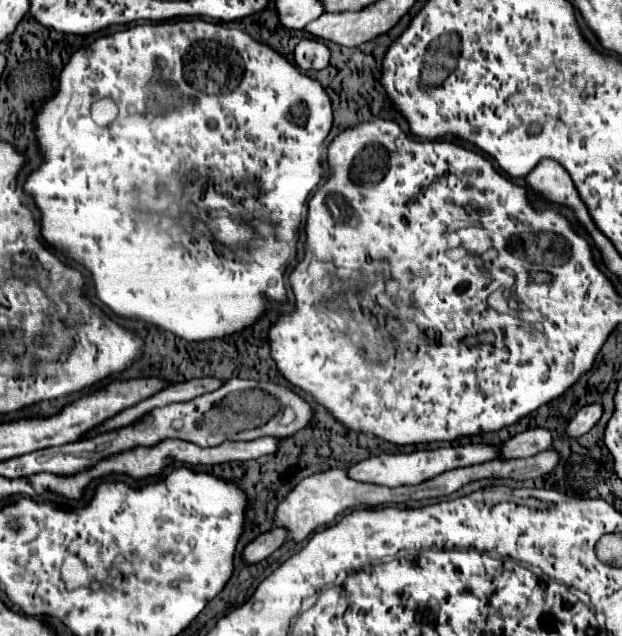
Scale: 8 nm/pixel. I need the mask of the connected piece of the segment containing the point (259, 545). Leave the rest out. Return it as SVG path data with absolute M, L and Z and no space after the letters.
M270 529L266 533L258 535L250 545L246 545L240 559L244 563L250 563L250 565L260 563L266 557L270 557L284 541L286 541L286 531L284 529Z

